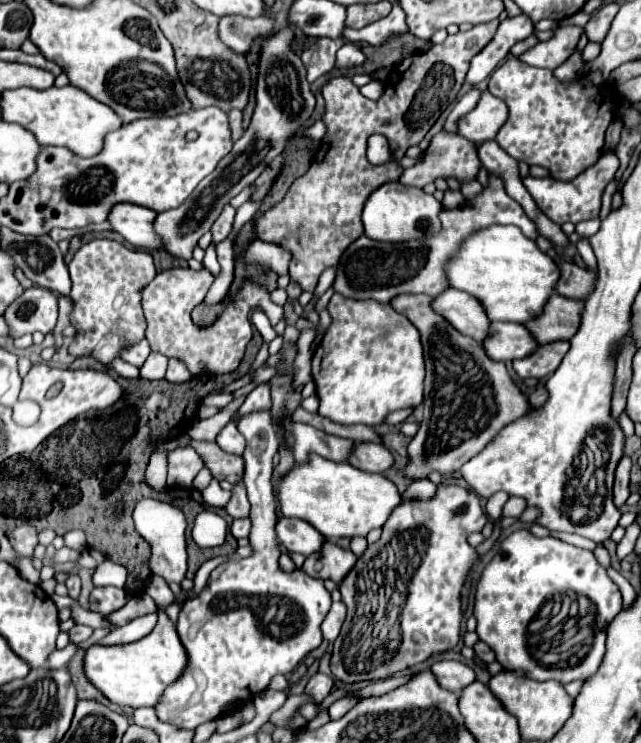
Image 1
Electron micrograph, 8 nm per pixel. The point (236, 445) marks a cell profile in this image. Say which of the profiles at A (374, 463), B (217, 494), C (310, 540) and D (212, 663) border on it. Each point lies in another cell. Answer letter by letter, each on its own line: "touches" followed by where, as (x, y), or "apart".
A: apart
B: apart
C: apart
D: touches (243, 436)

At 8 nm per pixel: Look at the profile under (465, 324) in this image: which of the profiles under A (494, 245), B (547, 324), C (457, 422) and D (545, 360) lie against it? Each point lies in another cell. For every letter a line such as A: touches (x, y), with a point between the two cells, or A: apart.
A: touches (474, 297)
B: apart
C: touches (453, 325)
D: apart

